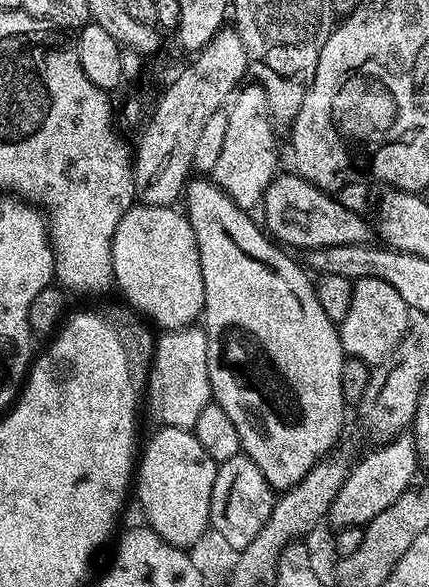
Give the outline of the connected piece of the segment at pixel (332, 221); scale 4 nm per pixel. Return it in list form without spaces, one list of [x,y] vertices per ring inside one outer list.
[[[296,172],[278,173],[266,188],[259,210],[265,213],[264,229],[285,248],[302,246],[302,251],[308,252],[319,246],[335,244],[364,246],[371,238],[370,223],[368,226],[362,215],[351,212],[351,208],[343,208],[343,204],[339,204],[332,193],[312,186]]]

